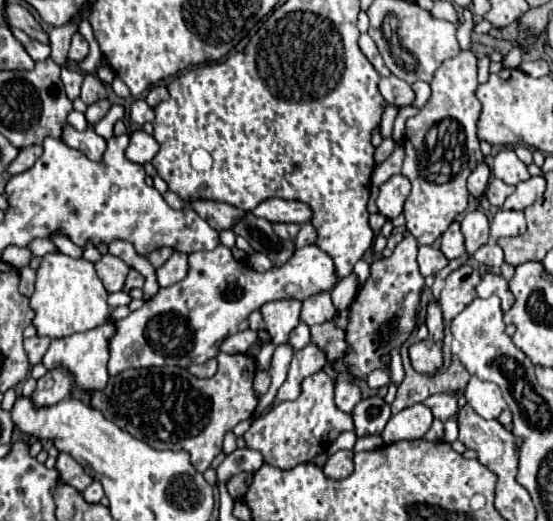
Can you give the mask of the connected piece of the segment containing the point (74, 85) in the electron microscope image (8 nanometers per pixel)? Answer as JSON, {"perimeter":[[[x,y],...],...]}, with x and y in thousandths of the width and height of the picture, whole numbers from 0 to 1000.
{"perimeter":[[[112,131],[112,157],[116,157],[116,169],[119,169],[119,180],[127,192],[137,192],[145,184],[145,165],[148,165],[148,154],[152,146],[137,134],[127,134],[127,131]]]}

